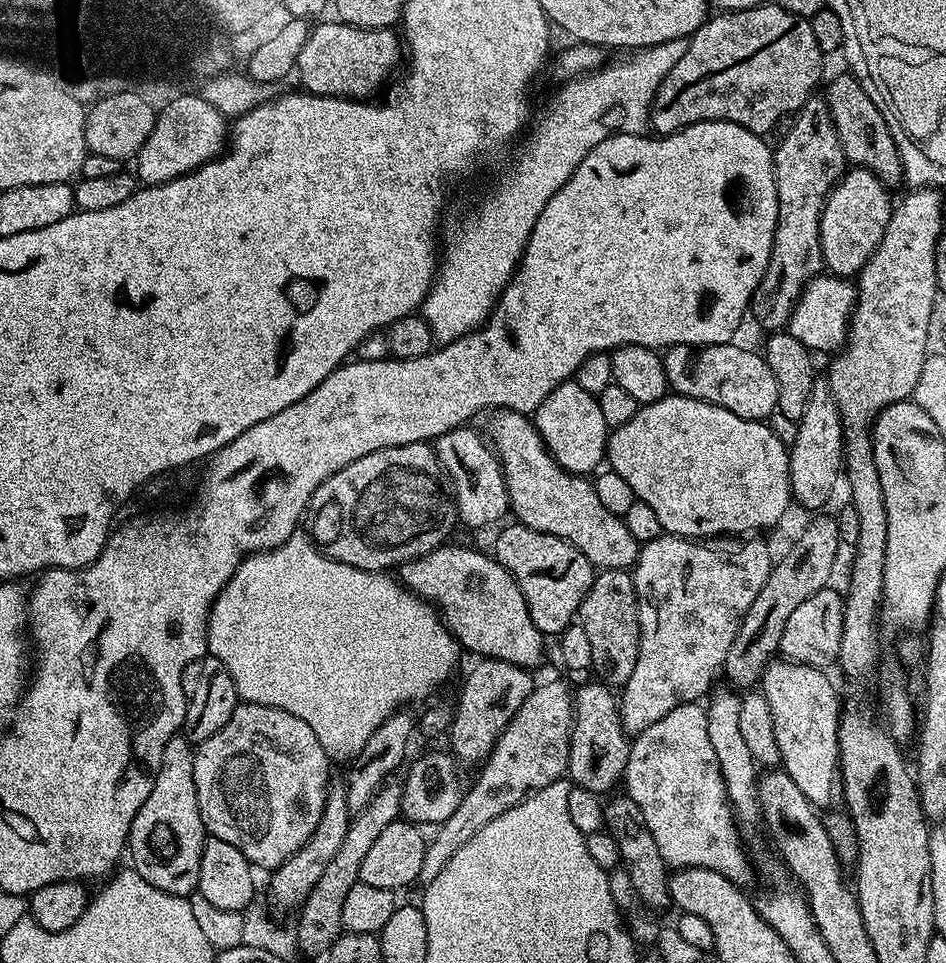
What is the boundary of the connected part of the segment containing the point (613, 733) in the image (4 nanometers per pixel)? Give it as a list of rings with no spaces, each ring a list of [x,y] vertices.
[[[591,683],[582,685],[580,689],[576,688],[574,692],[566,776],[577,788],[585,788],[597,794],[608,794],[615,789],[612,788],[615,784],[619,785],[623,781],[630,740],[620,721],[617,693],[609,685]]]

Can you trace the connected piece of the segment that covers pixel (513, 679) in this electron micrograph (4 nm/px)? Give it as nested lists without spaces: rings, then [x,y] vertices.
[[[477,659],[477,664],[468,672],[460,697],[454,700],[450,733],[450,751],[461,765],[480,766],[491,754],[496,740],[506,730],[515,712],[525,702],[534,687],[533,673],[501,660]]]

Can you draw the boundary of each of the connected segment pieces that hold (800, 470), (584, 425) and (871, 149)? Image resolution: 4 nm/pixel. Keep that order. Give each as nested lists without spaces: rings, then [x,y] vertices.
[[[813,379],[810,398],[806,398],[806,410],[802,410],[802,418],[797,423],[797,438],[790,445],[788,454],[793,501],[804,508],[820,508],[831,501],[832,488],[842,476],[843,459],[844,424],[840,421],[840,407],[827,379]]]
[[[575,379],[559,384],[554,390],[550,390],[550,394],[546,394],[546,398],[536,408],[534,423],[540,431],[542,442],[548,448],[548,453],[556,459],[556,465],[559,468],[573,472],[575,476],[583,476],[595,473],[605,463],[610,429],[605,419],[602,418],[602,409],[597,397],[584,390]]]
[[[847,75],[834,77],[826,91],[828,109],[844,151],[844,159],[849,165],[870,170],[885,184],[895,186],[904,176],[904,163],[900,161],[901,145],[894,135],[893,125],[880,113],[880,107],[870,102],[870,94],[862,90],[855,75]]]

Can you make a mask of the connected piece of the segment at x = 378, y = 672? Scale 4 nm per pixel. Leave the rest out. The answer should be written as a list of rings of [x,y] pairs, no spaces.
[[[303,534],[291,536],[285,544],[271,548],[269,552],[257,552],[254,556],[247,556],[236,567],[235,574],[212,603],[212,613],[208,615],[208,652],[211,659],[220,660],[222,666],[226,666],[230,678],[234,678],[236,692],[243,703],[274,706],[286,710],[286,714],[294,714],[294,718],[302,718],[302,722],[306,722],[306,726],[310,726],[310,730],[318,734],[318,742],[322,742],[326,754],[333,761],[351,761],[362,750],[362,746],[370,742],[370,734],[374,734],[374,730],[378,730],[378,726],[382,726],[386,718],[408,706],[411,700],[427,701],[427,696],[435,688],[442,687],[451,678],[452,671],[462,655],[460,645],[448,631],[439,612],[424,597],[404,587],[395,575],[364,572],[361,568],[346,566],[330,559]]]

